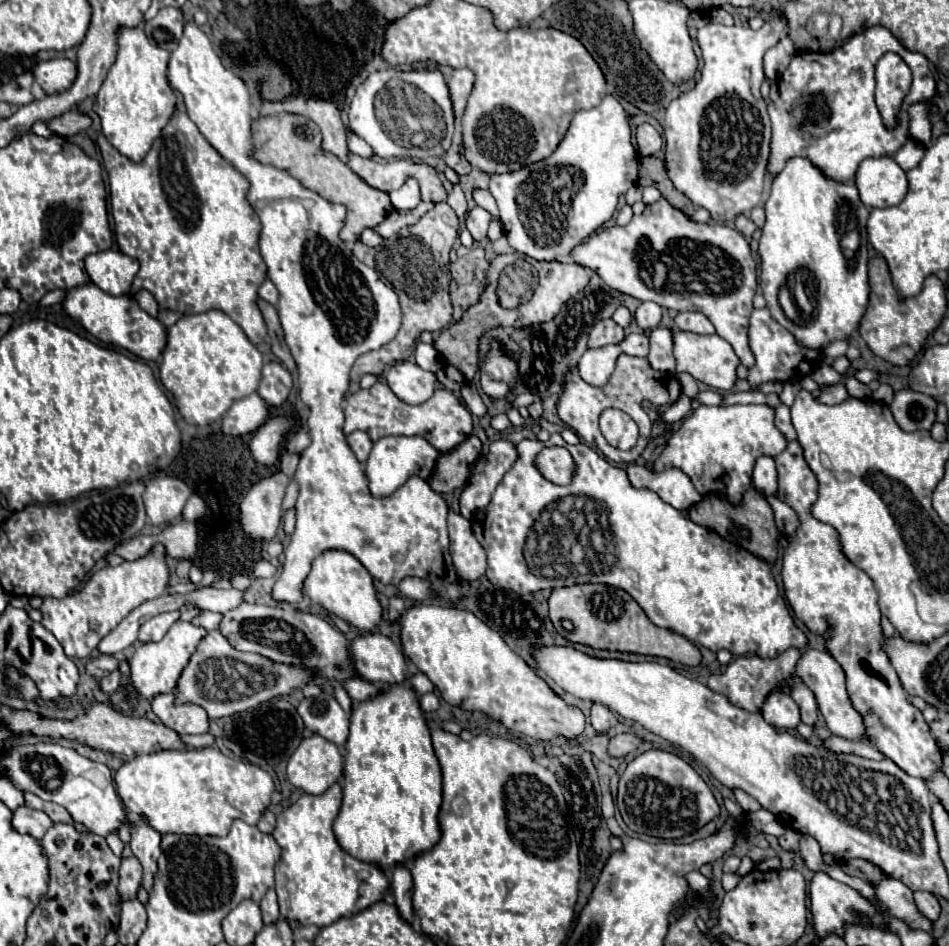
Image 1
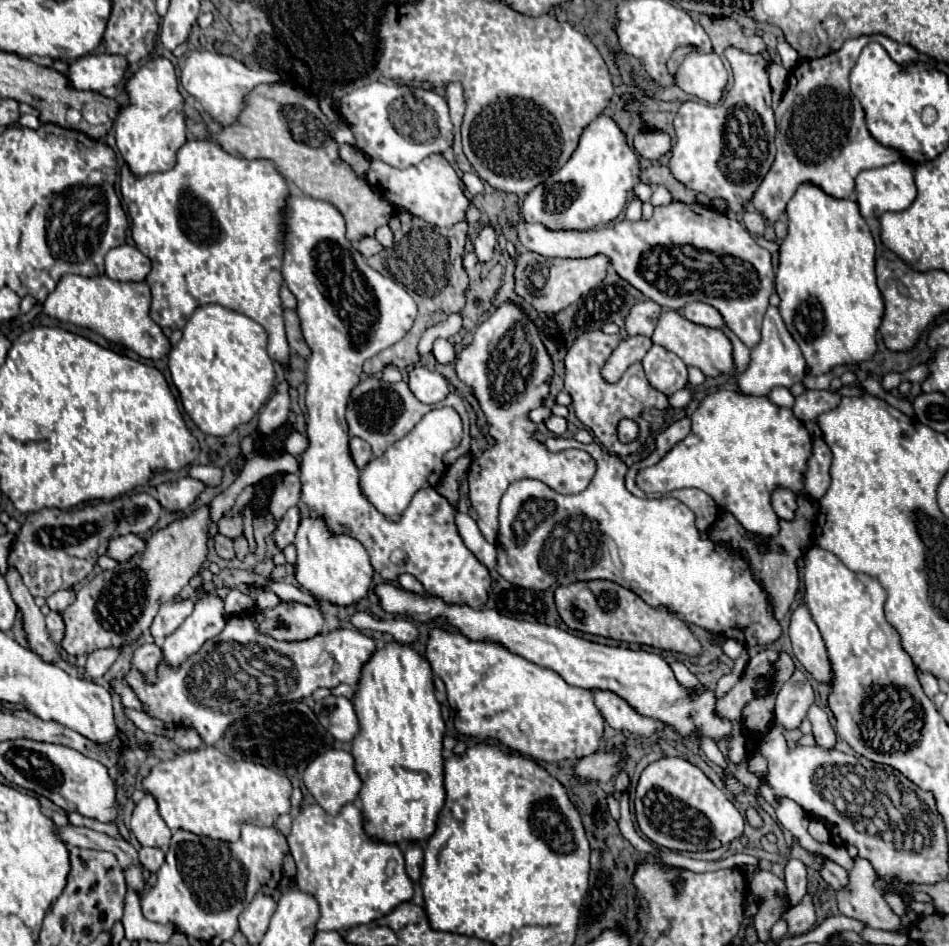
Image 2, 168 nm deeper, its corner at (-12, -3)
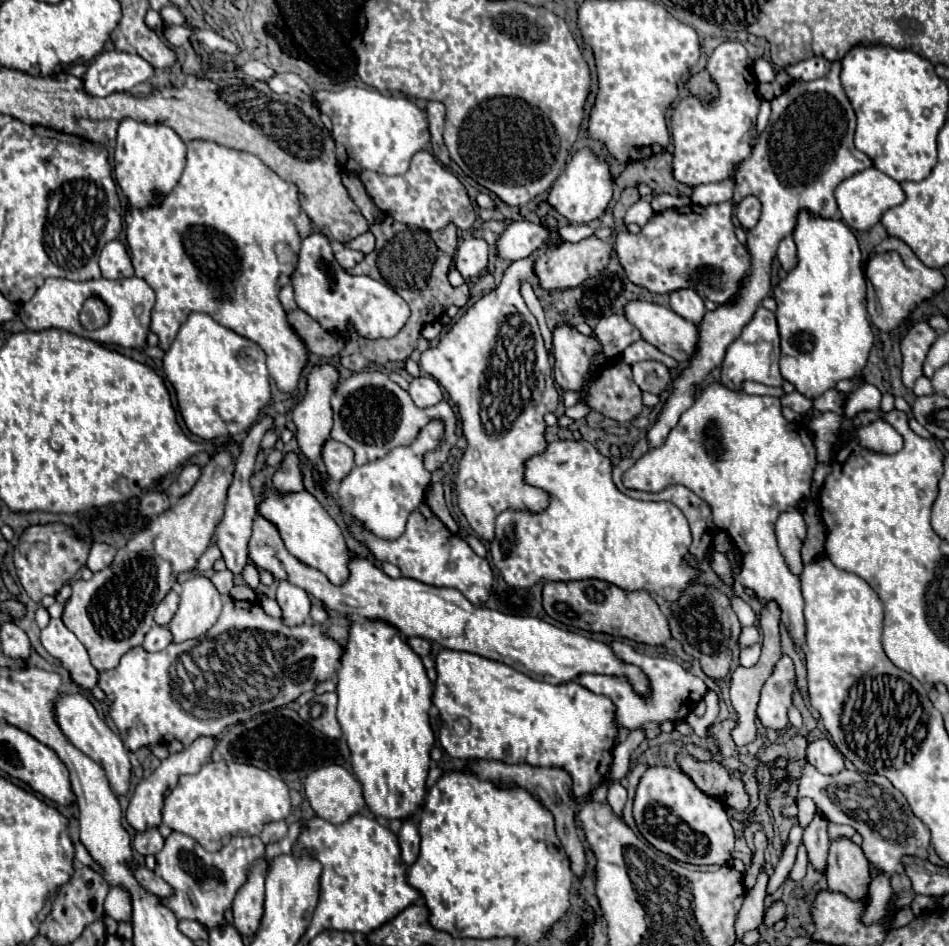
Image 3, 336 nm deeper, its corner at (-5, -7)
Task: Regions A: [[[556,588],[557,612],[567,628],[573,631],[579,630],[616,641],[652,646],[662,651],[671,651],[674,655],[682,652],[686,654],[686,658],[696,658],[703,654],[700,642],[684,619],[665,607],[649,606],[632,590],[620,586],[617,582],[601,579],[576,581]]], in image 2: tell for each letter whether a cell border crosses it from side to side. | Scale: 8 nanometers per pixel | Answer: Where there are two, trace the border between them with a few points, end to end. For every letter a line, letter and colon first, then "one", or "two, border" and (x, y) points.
A: one

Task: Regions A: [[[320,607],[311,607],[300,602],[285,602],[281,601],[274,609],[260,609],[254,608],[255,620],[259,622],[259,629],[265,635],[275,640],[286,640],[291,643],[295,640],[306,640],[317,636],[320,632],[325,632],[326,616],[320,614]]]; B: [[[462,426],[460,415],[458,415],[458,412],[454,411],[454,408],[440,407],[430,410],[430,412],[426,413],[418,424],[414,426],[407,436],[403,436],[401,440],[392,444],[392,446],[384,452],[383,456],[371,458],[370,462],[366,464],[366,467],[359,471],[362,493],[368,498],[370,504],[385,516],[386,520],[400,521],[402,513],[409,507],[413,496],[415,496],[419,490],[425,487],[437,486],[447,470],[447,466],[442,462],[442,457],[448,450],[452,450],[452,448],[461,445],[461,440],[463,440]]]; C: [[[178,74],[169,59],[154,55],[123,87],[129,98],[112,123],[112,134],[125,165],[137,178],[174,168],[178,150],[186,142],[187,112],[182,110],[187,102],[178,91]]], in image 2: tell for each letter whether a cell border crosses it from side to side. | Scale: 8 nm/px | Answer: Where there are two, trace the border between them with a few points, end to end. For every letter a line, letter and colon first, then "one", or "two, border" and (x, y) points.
A: one
B: one
C: one

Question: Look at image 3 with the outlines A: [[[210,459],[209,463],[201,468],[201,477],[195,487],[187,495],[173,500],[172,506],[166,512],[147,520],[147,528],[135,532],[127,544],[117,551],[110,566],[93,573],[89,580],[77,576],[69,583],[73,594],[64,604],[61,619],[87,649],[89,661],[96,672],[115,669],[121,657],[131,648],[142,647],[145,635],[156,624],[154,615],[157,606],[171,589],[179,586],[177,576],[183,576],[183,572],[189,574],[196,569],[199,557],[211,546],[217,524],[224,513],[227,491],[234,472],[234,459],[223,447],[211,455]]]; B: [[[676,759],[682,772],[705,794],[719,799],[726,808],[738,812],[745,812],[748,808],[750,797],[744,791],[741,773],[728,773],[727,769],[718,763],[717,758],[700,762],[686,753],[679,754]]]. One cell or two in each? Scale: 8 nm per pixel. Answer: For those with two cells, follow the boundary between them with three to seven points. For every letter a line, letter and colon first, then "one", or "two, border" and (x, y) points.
A: one
B: one

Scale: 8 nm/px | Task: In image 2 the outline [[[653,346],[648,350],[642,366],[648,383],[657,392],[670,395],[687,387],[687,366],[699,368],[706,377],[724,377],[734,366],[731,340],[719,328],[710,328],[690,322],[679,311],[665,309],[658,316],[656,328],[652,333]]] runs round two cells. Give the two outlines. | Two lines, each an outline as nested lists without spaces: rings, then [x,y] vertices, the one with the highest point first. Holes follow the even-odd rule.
[[[663,310],[658,316],[651,339],[653,344],[659,344],[669,352],[674,352],[687,366],[699,368],[706,377],[724,377],[735,368],[731,340],[722,329],[694,324],[679,311]]]
[[[653,344],[641,364],[648,383],[664,395],[674,394],[689,384],[687,365],[659,344]]]

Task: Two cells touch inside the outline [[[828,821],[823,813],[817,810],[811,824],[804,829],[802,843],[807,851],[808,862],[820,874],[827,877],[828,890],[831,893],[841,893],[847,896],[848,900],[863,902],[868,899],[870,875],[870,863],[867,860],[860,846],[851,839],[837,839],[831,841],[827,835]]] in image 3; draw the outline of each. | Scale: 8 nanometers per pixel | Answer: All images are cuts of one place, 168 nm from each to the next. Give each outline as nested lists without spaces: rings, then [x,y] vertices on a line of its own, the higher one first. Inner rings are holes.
[[[817,810],[811,824],[804,829],[802,843],[807,851],[808,862],[820,874],[826,873],[829,857],[830,840],[827,835],[828,821]]]
[[[851,839],[831,841],[825,873],[827,891],[841,893],[855,902],[866,901],[873,877],[870,867],[861,847]]]

